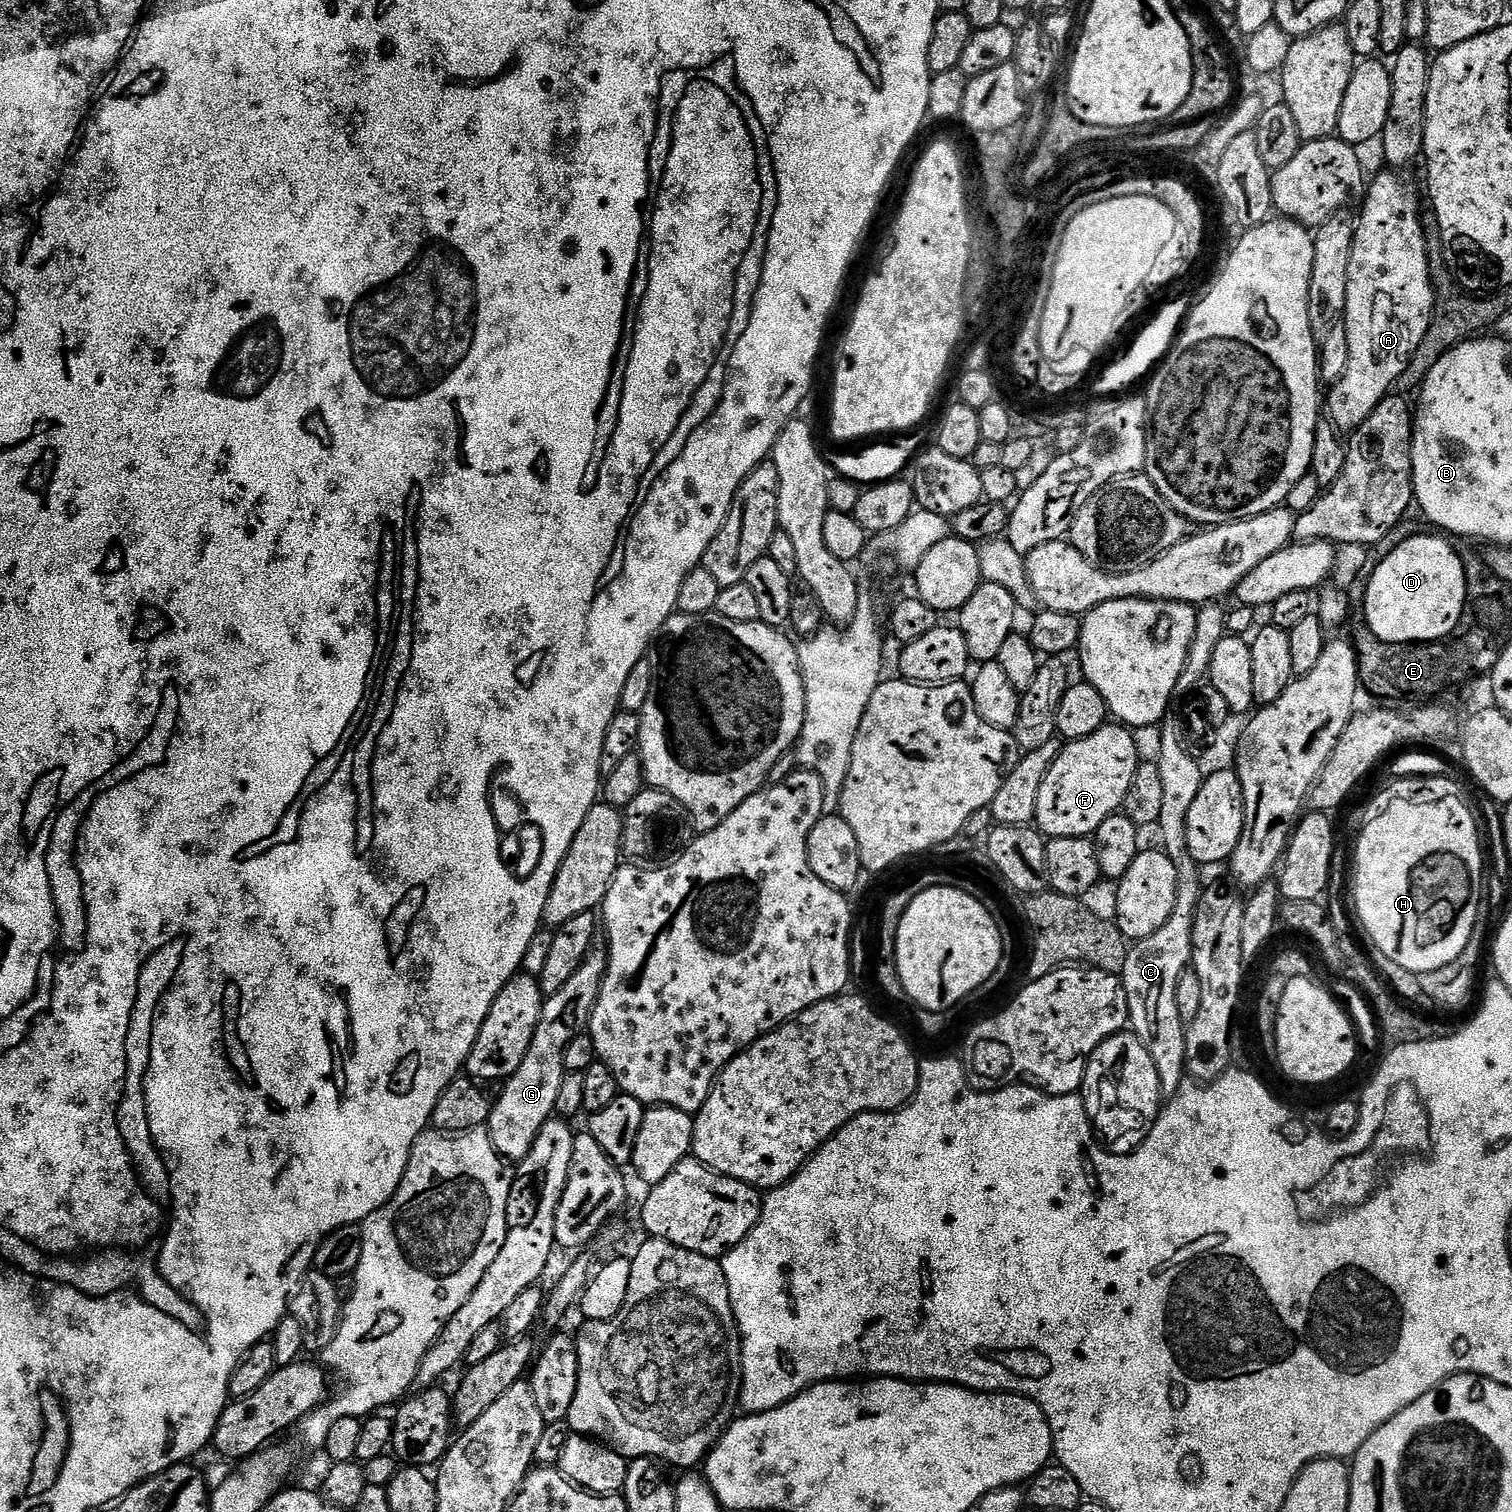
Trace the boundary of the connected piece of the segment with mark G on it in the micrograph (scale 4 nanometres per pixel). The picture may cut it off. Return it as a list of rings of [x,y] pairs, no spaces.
[[[597,934],[578,974],[558,990],[558,994],[547,997],[544,1001],[544,1009],[538,1022],[538,1030],[534,1030],[534,1038],[530,1042],[530,1050],[526,1050],[526,1058],[522,1058],[522,1066],[513,1076],[503,1081],[500,1097],[495,1097],[492,1112],[488,1115],[486,1125],[488,1136],[492,1139],[492,1146],[505,1161],[519,1162],[530,1154],[535,1140],[538,1139],[540,1131],[548,1120],[553,1119],[556,1103],[560,1100],[560,1091],[564,1088],[564,1055],[568,1052],[568,1043],[576,1036],[576,1027],[579,1026],[580,1004],[595,1005],[596,997],[600,995],[600,982],[608,971],[608,941],[603,935]]]

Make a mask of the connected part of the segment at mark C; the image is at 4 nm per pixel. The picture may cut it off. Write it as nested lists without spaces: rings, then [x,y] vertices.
[[[1176,888],[1176,901],[1170,918],[1157,932],[1150,934],[1150,938],[1137,940],[1131,945],[1132,949],[1129,950],[1128,957],[1124,960],[1124,972],[1122,971],[1124,989],[1128,995],[1131,1031],[1144,1043],[1150,1058],[1154,1058],[1160,1087],[1163,1095],[1168,1098],[1175,1097],[1186,1080],[1186,1065],[1184,1063],[1186,1058],[1186,1042],[1184,1041],[1186,1022],[1180,1017],[1179,994],[1180,982],[1184,979],[1194,960],[1192,932],[1196,928],[1196,905],[1199,904],[1201,895],[1202,892],[1184,892],[1184,888]]]

